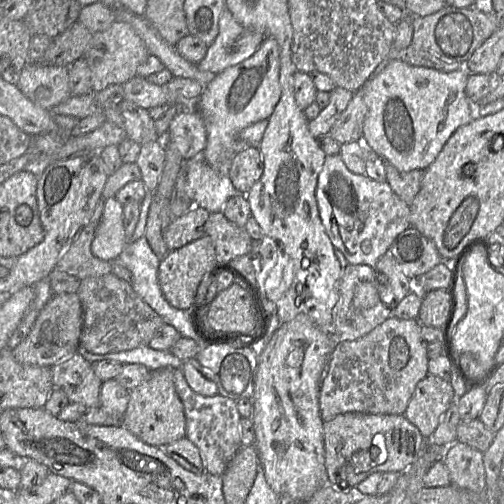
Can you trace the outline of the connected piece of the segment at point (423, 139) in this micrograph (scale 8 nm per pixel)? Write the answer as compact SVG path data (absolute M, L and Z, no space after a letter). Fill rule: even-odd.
M400 60L384 63L384 68L355 92L363 97L366 104L362 142L399 171L425 170L434 162L453 133L475 117L475 106L465 93L469 75L465 65L453 72L441 72Z

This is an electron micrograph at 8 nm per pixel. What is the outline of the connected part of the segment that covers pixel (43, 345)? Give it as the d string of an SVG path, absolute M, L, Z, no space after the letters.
M54 294L40 311L28 336L12 349L12 354L20 364L51 368L77 352L82 328L83 310L78 294Z

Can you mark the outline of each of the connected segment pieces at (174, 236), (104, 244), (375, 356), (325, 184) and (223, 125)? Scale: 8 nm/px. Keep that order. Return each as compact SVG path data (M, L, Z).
M193 207L179 218L171 220L163 233L168 250L179 249L203 237L209 215L206 209Z
M116 199L104 200L101 219L91 244L92 254L100 260L108 261L119 257L127 245L123 226L123 205Z
M389 317L380 325L376 326L365 336L352 341L336 340L334 350L330 359L327 374L324 377L319 393L319 409L323 422L332 420L335 416L348 412L365 413L365 414L404 414L408 402L415 390L417 383L428 375L428 357L427 357L427 342L423 339L421 334L421 327L423 325L418 319L399 319L396 317Z
M340 154L326 155L317 178L315 198L326 233L334 247L342 252L348 264L374 264L386 254L396 237L410 226L409 205L393 192L387 181L379 182L366 174L351 172Z
M266 37L252 56L216 74L216 77L209 84L204 86L195 104L204 121L207 132L206 146L200 156L202 156L208 165L218 170L225 171L226 165L233 156L247 146L245 143L239 142L238 136L240 132L256 122L268 120L281 97L279 74L280 47L274 38Z

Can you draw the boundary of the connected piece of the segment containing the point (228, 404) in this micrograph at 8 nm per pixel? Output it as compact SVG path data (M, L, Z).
M181 368L174 369L174 385L183 407L186 419L186 438L199 449L205 472L222 476L228 464L241 449L241 415L237 401L221 396L203 396L188 385Z

